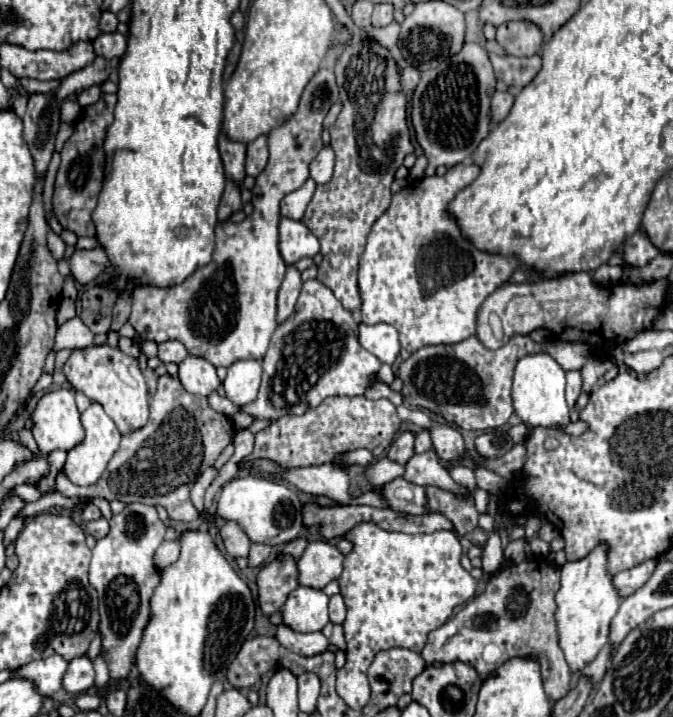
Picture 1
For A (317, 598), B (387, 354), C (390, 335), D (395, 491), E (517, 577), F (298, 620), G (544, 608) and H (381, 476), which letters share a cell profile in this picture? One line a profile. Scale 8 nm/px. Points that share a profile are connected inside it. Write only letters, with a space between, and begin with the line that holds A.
A F
B C
D
E G
H

